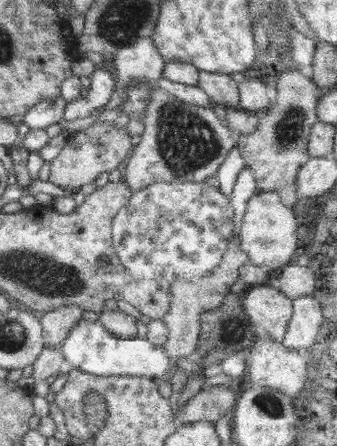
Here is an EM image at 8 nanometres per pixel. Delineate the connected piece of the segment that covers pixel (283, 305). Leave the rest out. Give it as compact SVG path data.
M267 284L247 286L241 296L244 312L253 325L282 343L293 315L293 300Z

